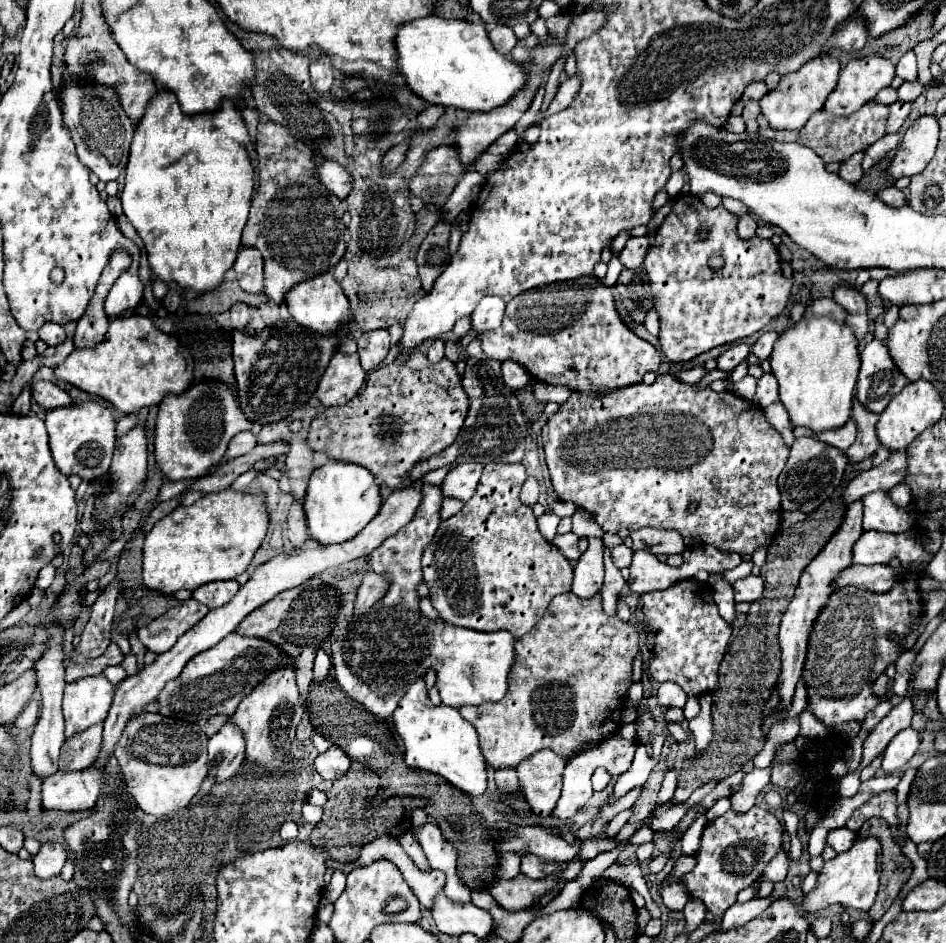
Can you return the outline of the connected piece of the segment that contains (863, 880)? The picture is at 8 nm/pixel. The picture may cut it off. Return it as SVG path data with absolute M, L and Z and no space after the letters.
M876 838L858 840L848 852L838 854L834 860L824 862L822 870L818 872L818 884L812 892L808 892L802 900L802 912L806 916L816 916L824 908L832 904L840 904L844 908L868 910L874 904L878 892L878 880L882 872L882 846Z

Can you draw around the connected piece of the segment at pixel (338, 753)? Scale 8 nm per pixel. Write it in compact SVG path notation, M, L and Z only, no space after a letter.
M332 746L328 752L324 752L316 758L314 768L324 780L338 780L348 772L350 764L352 764L352 760L344 754L344 750L340 750L338 746Z

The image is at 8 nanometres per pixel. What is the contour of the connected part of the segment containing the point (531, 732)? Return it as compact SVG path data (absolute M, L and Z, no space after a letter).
M560 594L546 608L542 620L516 640L512 676L508 696L492 704L478 704L460 708L460 714L476 728L480 736L480 748L486 762L492 768L518 766L520 760L532 756L542 748L550 748L562 758L580 750L586 744L604 742L622 726L622 708L626 704L628 688L632 686L632 662L638 654L640 630L634 624L622 622L616 616L606 616L602 598L576 598L576 594Z

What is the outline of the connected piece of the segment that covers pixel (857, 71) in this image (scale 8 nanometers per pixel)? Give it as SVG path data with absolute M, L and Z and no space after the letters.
M872 54L872 56L866 56L866 58L854 58L850 60L842 70L840 70L840 78L838 78L838 86L834 88L834 92L828 96L826 104L824 104L824 110L830 112L830 114L836 114L836 116L848 116L848 114L854 114L856 110L860 110L860 106L864 106L866 102L874 100L874 96L890 86L890 82L895 77L895 65L884 58L884 56L878 56L878 54Z

